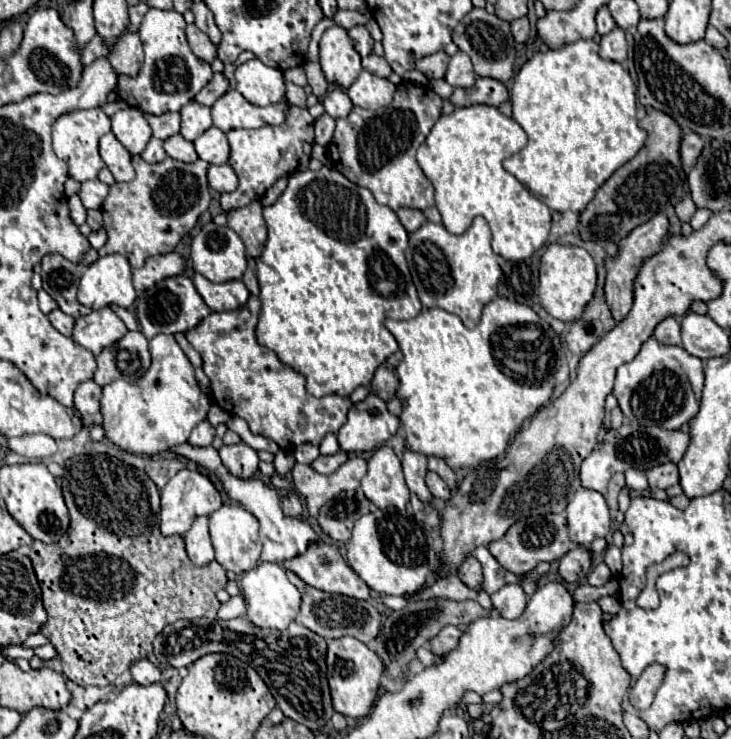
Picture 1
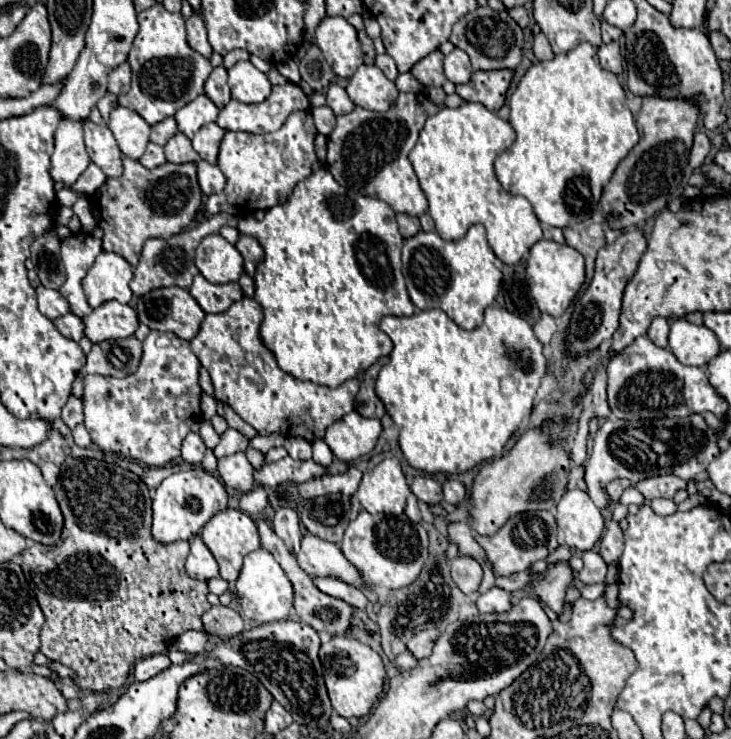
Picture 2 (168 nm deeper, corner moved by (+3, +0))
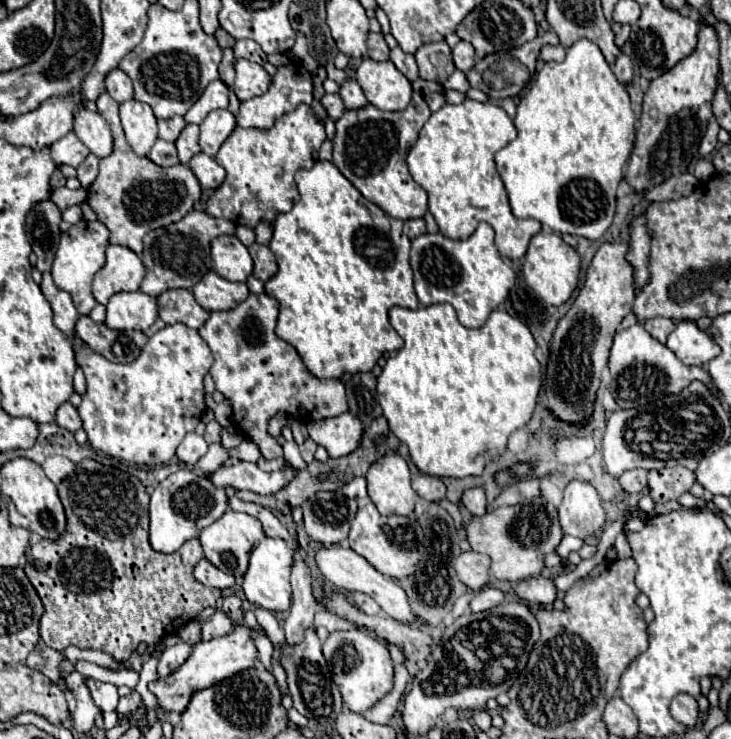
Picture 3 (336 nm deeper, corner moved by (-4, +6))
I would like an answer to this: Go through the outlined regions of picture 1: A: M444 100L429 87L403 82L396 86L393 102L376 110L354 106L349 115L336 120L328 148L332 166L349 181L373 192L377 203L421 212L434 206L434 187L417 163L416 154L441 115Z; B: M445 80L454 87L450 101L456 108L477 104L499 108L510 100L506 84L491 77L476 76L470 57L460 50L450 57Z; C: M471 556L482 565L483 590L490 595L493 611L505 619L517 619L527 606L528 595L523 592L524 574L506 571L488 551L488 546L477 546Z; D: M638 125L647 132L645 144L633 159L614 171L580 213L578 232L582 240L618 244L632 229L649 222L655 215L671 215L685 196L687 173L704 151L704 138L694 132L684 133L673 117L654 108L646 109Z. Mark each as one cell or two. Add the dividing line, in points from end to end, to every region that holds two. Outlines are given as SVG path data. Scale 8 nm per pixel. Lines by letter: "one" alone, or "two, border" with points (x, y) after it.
A: one
B: two, border (476, 76), (471, 86), (454, 88)
C: two, border (521, 584), (505, 584), (490, 595)
D: two, border (685, 133), (680, 142), (679, 154), (681, 165), (686, 173)

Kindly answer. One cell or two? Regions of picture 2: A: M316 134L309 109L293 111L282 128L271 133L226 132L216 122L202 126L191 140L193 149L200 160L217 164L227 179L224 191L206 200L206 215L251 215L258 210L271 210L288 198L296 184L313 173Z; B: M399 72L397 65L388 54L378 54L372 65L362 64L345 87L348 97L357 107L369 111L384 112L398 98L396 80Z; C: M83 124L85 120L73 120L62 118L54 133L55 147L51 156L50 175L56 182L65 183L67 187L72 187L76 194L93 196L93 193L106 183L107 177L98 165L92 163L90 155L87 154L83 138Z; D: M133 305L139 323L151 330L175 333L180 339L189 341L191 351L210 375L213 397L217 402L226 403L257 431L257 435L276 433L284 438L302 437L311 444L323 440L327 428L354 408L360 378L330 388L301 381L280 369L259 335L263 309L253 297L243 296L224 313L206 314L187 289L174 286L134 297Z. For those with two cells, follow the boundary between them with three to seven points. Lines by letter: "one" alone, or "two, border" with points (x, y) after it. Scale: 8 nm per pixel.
A: two, border (227, 132), (221, 138), (217, 163)
B: two, border (373, 64), (383, 73), (393, 82)
C: two, border (92, 163), (81, 173), (73, 183), (73, 186)
D: two, border (207, 314), (199, 328), (189, 342)

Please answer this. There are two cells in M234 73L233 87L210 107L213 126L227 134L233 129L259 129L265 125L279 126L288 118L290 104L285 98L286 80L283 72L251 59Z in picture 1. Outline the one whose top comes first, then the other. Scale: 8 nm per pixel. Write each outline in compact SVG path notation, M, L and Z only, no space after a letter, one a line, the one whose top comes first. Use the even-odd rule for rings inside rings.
M257 58L236 68L233 88L239 91L249 103L267 107L286 97L286 80L283 78L282 71L265 65Z
M233 87L210 107L213 126L218 127L225 134L233 129L279 126L287 120L289 108L290 104L286 98L267 107L253 105Z

